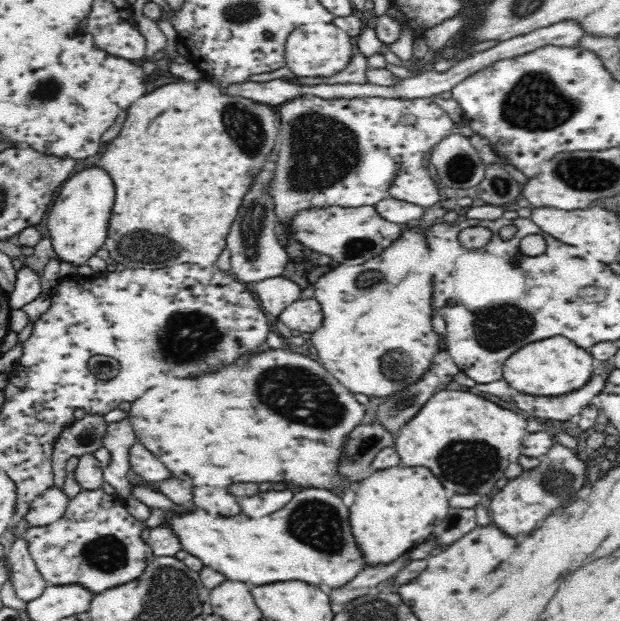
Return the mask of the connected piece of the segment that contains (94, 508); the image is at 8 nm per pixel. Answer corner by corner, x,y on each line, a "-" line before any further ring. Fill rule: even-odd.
102,489
81,490
75,498
70,499
65,515
60,520
45,528
28,528
23,538
29,542
29,551
39,572
51,585
79,583
97,594
137,580
145,568
157,560
151,546
141,538
143,523
128,512
126,500
116,493
109,496

